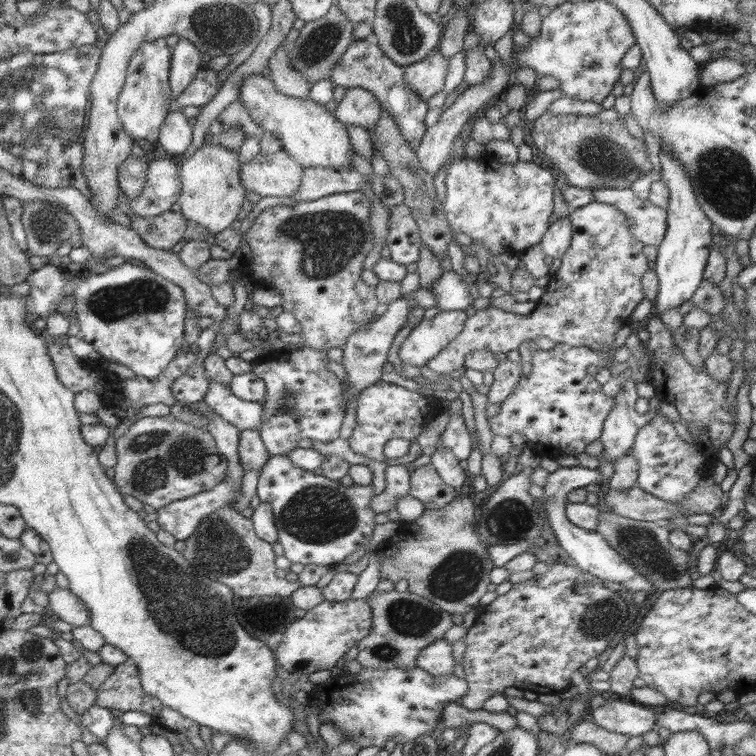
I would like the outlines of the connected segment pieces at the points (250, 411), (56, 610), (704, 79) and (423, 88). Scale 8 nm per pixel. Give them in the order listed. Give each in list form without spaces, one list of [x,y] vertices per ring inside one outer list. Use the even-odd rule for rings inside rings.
[[[208,378],[208,387],[202,400],[223,420],[238,430],[257,429],[260,423],[261,404],[240,400],[231,394],[230,388]]]
[[[55,585],[54,589],[47,594],[47,598],[47,607],[53,612],[53,616],[58,617],[71,627],[89,625],[87,606],[71,594],[69,589],[61,589]]]
[[[715,56],[705,62],[700,69],[700,88],[727,82],[747,72],[748,67],[741,61],[734,61],[728,57]]]
[[[438,50],[425,58],[404,67],[404,81],[426,101],[433,94],[442,91],[447,74],[448,58]]]

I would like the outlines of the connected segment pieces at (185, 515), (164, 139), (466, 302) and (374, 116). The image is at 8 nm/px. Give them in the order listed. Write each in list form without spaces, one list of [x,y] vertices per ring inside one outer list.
[[[225,477],[209,490],[198,492],[181,500],[174,500],[156,510],[155,522],[176,540],[192,535],[207,515],[236,500],[236,488]]]
[[[169,109],[160,126],[158,138],[160,149],[169,156],[181,155],[192,142],[192,124],[185,118],[181,110]]]
[[[452,270],[443,272],[439,278],[432,280],[428,284],[428,289],[433,293],[436,307],[439,310],[466,310],[473,302],[469,295],[467,283]]]
[[[347,87],[333,117],[345,126],[373,127],[381,117],[379,101],[371,92],[361,87]]]

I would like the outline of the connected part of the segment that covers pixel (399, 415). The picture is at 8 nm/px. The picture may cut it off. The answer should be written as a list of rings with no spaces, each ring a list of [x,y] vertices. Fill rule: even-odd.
[[[381,380],[367,385],[360,391],[355,407],[356,424],[348,438],[348,445],[353,452],[371,460],[384,462],[386,465],[406,465],[420,456],[422,453],[416,438],[421,434],[421,428],[426,426],[434,416],[446,412],[439,400],[420,395],[417,391],[406,390],[397,384],[384,383]],[[391,438],[409,440],[409,452],[393,462],[387,462],[383,454],[383,444]]]

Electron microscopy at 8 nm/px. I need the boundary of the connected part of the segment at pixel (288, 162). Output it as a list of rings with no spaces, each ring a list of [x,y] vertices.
[[[283,150],[271,155],[257,154],[249,163],[241,164],[239,182],[245,192],[253,192],[260,197],[291,197],[297,191],[301,170],[302,167]]]

